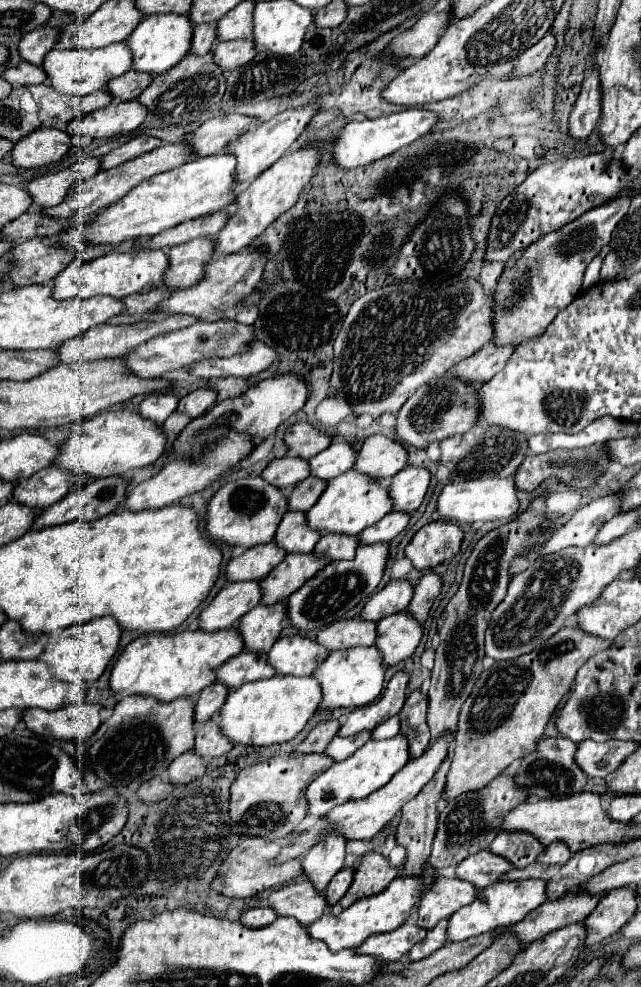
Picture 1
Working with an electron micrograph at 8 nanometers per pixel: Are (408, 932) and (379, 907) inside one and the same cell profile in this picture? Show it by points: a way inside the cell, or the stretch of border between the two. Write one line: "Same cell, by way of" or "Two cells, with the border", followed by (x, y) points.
Two cells, with the border (356, 949), (371, 935), (395, 931), (397, 927), (410, 920)

